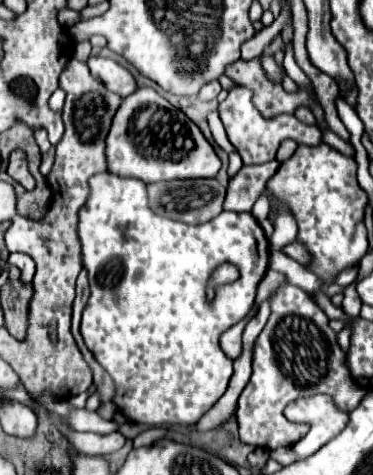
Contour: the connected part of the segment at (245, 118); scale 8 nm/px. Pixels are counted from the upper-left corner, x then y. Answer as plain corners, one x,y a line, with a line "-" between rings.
236,84
228,90
226,100
220,102
220,118
224,122
228,140
234,144
244,164
264,164
268,160
274,160
278,146
284,140
294,140
298,144
312,144
312,146
322,142
323,133
320,132
320,128
302,124
294,114
278,114
274,118
264,118
254,106
252,98
254,98
254,92
248,86

